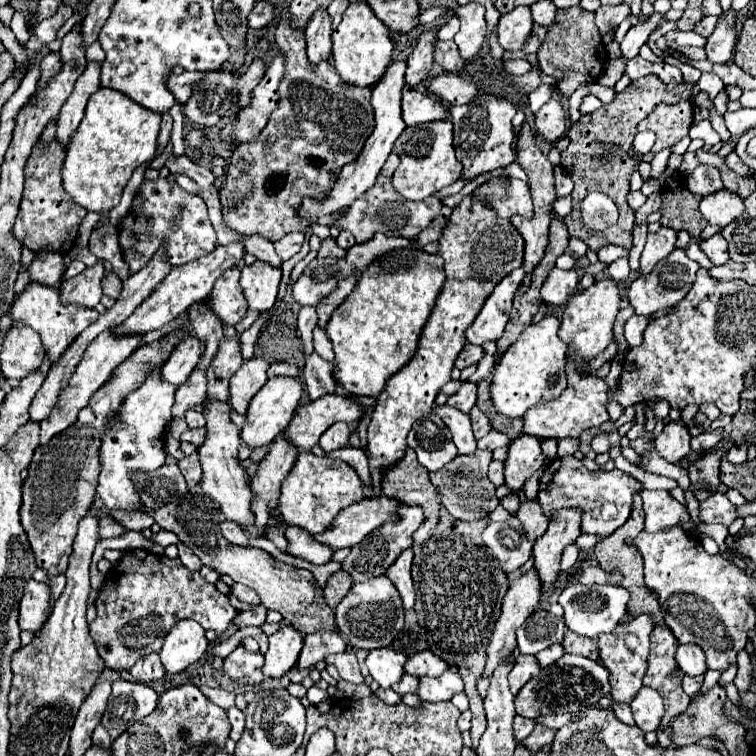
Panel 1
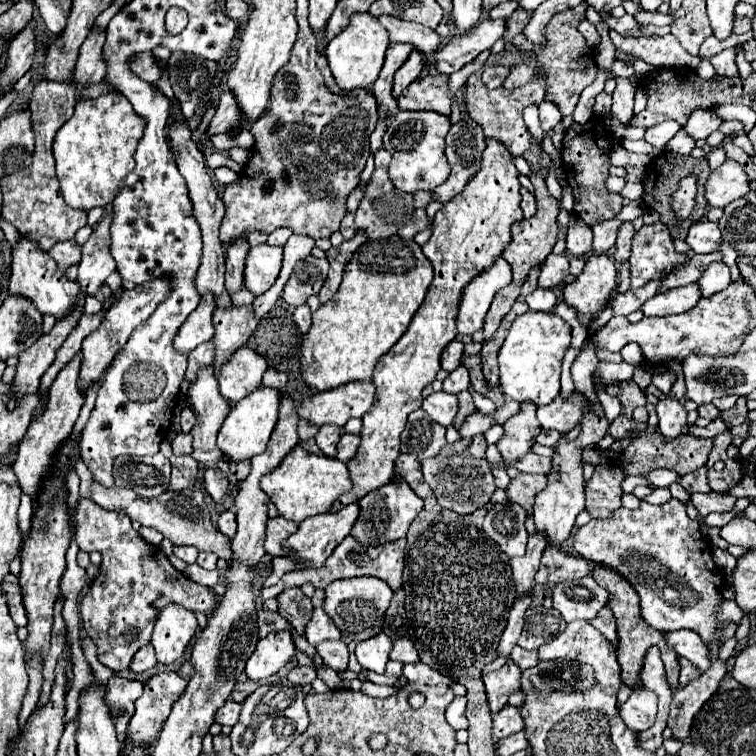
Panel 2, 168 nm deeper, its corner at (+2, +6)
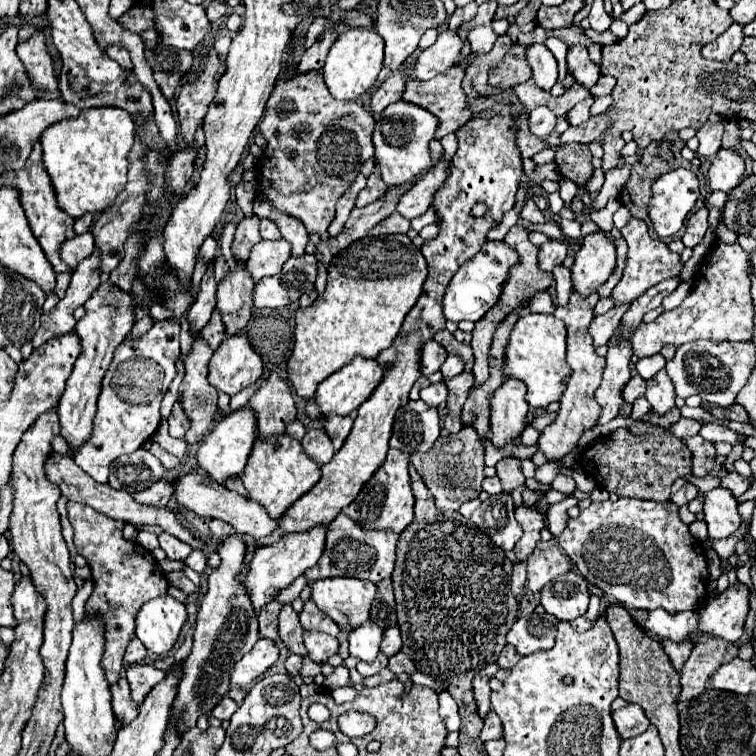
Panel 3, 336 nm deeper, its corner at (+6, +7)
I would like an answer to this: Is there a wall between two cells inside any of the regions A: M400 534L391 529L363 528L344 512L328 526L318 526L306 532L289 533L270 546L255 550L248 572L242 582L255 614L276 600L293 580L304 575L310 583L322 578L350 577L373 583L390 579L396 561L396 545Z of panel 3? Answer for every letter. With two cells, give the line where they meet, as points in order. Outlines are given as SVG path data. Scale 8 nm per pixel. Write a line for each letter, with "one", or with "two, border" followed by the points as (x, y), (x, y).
A: two, border (326, 526), (322, 554), (317, 562), (309, 567), (304, 574)

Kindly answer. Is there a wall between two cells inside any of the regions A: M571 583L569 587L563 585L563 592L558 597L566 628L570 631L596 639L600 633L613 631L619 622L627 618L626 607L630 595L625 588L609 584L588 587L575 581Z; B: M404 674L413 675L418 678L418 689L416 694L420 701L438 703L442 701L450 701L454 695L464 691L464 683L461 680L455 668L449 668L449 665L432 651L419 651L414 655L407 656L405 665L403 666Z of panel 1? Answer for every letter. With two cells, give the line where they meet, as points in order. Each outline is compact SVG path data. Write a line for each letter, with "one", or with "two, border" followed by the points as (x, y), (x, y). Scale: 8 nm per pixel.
A: one
B: two, border (450, 668), (434, 676), (422, 675), (418, 678)

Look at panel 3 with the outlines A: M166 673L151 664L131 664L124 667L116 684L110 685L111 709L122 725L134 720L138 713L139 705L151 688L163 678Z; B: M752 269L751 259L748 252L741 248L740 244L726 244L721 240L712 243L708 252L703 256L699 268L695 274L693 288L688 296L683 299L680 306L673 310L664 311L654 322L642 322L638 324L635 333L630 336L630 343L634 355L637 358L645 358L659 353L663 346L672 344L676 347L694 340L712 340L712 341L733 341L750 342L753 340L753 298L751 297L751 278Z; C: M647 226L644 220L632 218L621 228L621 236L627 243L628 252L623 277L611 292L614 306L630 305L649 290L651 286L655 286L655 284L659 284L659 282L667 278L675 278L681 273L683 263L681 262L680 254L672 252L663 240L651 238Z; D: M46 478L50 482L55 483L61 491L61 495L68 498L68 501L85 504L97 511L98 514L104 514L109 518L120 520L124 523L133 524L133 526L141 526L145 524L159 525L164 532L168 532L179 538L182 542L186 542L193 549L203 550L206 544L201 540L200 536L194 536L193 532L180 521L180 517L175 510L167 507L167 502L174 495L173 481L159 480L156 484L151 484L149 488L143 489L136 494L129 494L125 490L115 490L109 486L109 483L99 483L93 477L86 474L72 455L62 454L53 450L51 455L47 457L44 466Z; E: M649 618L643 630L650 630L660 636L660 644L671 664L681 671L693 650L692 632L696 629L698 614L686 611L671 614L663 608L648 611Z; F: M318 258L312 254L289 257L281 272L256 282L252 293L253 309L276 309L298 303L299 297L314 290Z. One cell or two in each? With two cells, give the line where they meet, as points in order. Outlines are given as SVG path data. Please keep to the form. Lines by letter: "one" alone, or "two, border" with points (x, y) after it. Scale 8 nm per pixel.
A: two, border (123, 674), (129, 686), (129, 695), (138, 705)
B: one
C: one
D: two, border (133, 495), (132, 497), (139, 503), (155, 507), (166, 507)
E: two, border (690, 638), (683, 638), (679, 641), (673, 641), (669, 638), (661, 639)
F: one

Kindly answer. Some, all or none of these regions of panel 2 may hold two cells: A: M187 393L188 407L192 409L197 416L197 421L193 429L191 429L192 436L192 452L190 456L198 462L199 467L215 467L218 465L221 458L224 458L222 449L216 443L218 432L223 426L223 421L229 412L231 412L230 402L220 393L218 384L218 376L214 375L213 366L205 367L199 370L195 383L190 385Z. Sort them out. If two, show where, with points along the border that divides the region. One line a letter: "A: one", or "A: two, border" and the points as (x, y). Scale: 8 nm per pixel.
A: one

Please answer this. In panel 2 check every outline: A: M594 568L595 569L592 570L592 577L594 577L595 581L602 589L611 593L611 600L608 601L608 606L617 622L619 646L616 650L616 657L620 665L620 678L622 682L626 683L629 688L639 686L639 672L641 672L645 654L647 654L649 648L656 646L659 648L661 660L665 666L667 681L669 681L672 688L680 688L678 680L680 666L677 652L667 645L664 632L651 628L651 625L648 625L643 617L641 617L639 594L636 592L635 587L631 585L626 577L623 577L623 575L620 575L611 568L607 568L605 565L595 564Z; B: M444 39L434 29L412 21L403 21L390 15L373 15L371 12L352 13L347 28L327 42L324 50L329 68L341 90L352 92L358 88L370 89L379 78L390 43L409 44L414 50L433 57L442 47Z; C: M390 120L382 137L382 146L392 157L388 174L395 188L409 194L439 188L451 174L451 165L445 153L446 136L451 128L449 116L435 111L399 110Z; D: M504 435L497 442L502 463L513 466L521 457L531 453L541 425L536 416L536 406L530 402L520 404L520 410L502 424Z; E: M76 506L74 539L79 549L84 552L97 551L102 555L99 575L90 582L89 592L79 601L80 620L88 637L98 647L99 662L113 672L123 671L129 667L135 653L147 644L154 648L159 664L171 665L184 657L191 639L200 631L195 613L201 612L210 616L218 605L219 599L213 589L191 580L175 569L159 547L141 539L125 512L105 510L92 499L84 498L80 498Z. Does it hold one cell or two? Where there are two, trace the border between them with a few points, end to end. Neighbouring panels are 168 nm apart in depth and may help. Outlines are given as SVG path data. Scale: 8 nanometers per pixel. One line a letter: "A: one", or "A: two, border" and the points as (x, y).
A: one
B: two, border (378, 16), (378, 21), (387, 32), (390, 42)
C: one
D: one
E: two, border (194, 613), (178, 604), (166, 604), (155, 617), (150, 643)

